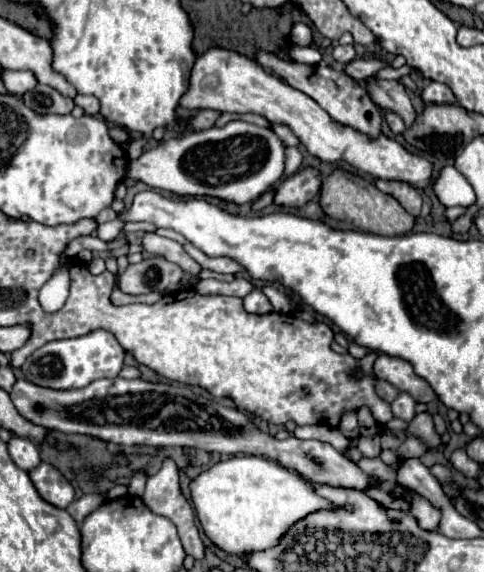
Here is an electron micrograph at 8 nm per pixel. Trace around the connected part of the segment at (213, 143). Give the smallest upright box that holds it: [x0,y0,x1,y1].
[127,121,285,205]

